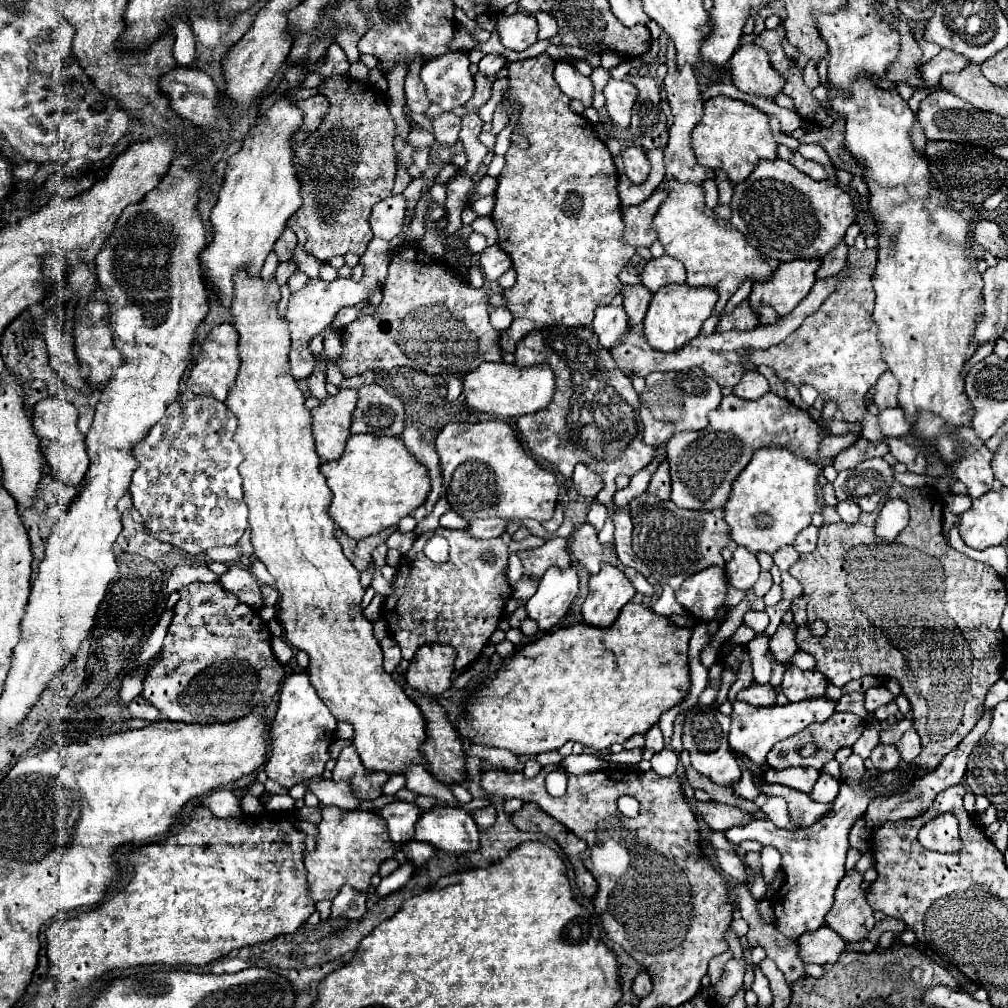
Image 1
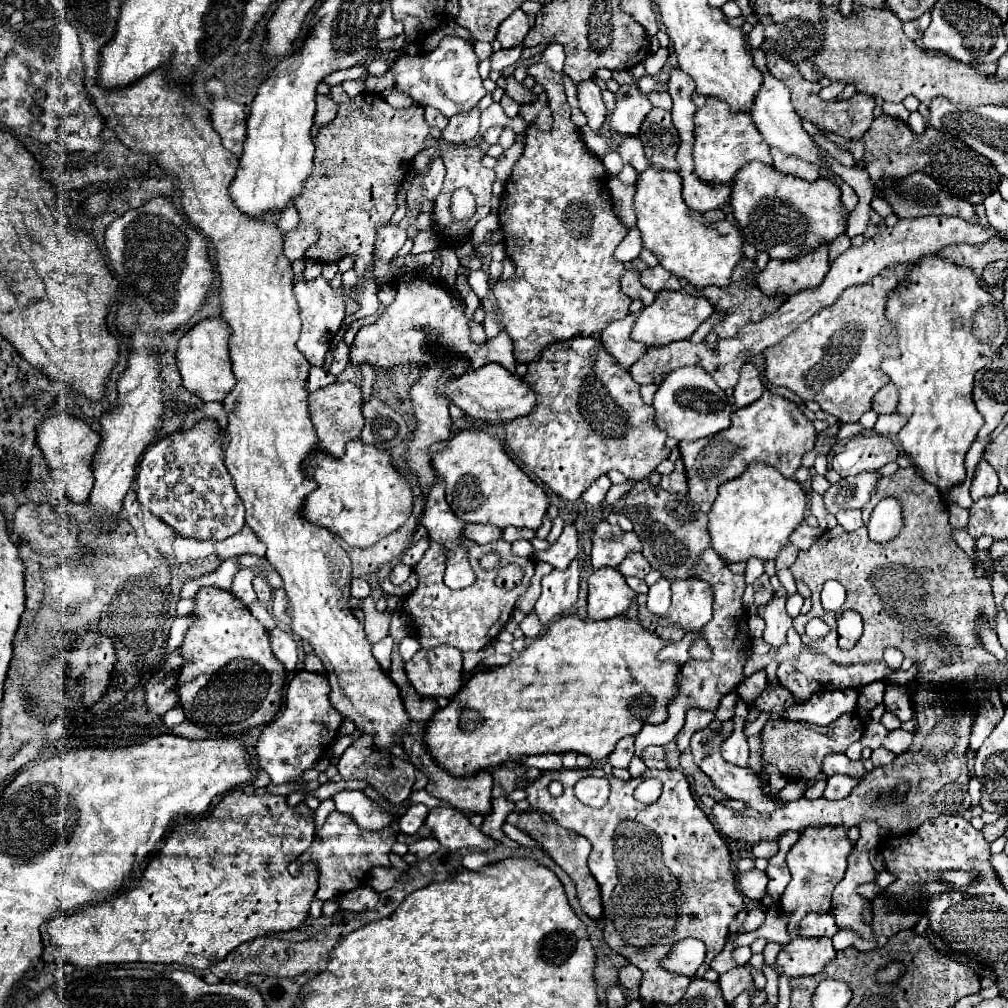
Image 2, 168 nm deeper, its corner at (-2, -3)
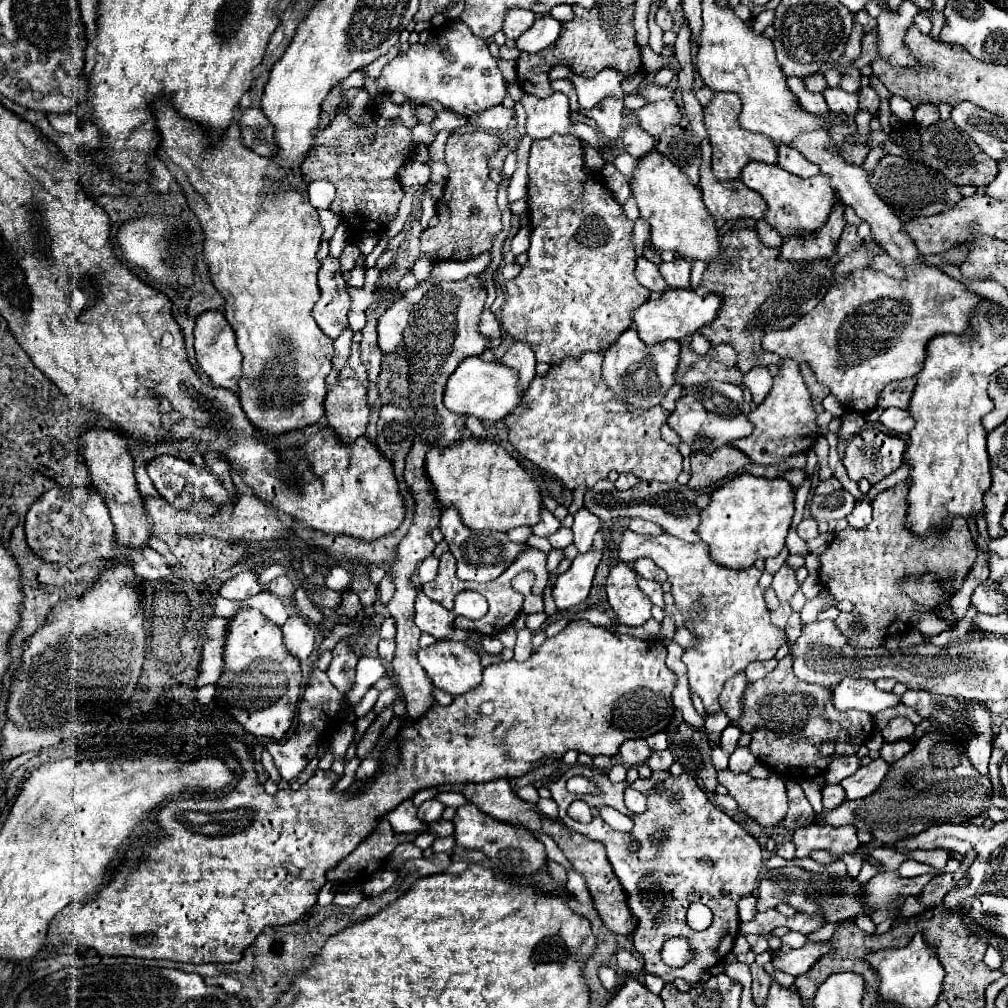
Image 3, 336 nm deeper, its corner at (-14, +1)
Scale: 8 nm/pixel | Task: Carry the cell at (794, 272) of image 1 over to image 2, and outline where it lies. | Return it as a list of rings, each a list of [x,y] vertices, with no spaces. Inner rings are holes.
[[[829,248],[809,252],[799,260],[769,260],[767,268],[757,276],[757,286],[767,296],[793,296],[803,290],[817,288],[829,272]]]

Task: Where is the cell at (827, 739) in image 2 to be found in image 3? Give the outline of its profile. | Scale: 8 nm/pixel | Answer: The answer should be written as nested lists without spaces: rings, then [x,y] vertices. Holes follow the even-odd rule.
[[[785,656],[777,664],[775,672],[769,672],[765,678],[747,684],[745,694],[743,694],[743,712],[737,720],[731,720],[731,724],[737,724],[741,732],[749,732],[753,736],[749,750],[761,762],[765,762],[765,766],[769,766],[775,774],[783,776],[785,780],[803,780],[803,778],[821,776],[831,762],[831,758],[819,756],[819,748],[823,742],[833,740],[837,744],[835,754],[849,756],[849,754],[855,754],[867,742],[867,738],[873,734],[873,716],[871,714],[859,712],[859,710],[837,712],[835,706],[831,704],[831,688],[823,688],[819,684],[809,684],[809,682],[799,680],[791,668],[791,656]]]

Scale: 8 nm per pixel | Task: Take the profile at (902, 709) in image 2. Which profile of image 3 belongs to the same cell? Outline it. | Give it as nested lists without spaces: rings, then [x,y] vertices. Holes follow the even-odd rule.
[[[907,690],[903,694],[903,704],[911,706],[921,718],[935,720],[935,724],[939,728],[947,728],[947,730],[953,730],[953,732],[961,734],[967,756],[971,758],[971,764],[983,776],[989,774],[987,766],[989,766],[989,758],[991,758],[991,750],[993,750],[993,718],[991,718],[991,712],[987,708],[983,708],[975,700],[965,700],[965,698],[955,698],[955,696],[941,696],[941,694],[935,696],[935,694],[925,692],[925,690]]]

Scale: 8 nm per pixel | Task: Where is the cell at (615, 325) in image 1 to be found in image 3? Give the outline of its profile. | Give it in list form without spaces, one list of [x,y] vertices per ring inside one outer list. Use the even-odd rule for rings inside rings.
[[[629,328],[619,336],[619,340],[605,352],[603,360],[603,382],[605,386],[623,402],[637,408],[653,408],[661,404],[669,388],[675,384],[675,370],[679,364],[681,344],[677,340],[667,340],[663,344],[647,346],[639,340],[637,332]]]

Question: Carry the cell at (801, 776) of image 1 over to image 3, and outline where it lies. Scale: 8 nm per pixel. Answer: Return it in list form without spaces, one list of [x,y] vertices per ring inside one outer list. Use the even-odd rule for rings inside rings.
[[[827,784],[827,786],[823,788],[823,806],[825,806],[825,808],[835,810],[837,806],[841,806],[843,800],[845,800],[845,790],[843,790],[839,784],[837,784],[837,786]]]

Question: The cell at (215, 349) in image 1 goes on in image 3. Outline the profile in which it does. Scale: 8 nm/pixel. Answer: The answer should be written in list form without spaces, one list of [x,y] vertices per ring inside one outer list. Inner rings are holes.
[[[209,310],[195,320],[195,352],[199,368],[213,380],[215,386],[223,386],[237,392],[237,382],[241,378],[241,352],[237,350],[235,332],[223,312]]]

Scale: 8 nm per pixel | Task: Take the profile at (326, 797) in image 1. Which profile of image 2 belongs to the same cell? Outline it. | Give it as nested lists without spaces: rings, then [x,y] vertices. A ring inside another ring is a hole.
[[[341,790],[333,796],[333,802],[339,812],[351,816],[353,822],[365,830],[385,828],[395,818],[393,814],[385,812],[377,802],[373,802],[359,790]]]

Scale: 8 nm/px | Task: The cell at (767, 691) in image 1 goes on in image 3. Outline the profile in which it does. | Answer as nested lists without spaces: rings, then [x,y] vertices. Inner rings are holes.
[[[775,658],[765,660],[765,662],[759,662],[759,660],[757,660],[757,662],[751,662],[751,664],[745,668],[745,674],[747,674],[749,682],[755,682],[755,680],[767,676],[767,672],[771,672],[775,666],[777,666],[777,660],[775,660]]]

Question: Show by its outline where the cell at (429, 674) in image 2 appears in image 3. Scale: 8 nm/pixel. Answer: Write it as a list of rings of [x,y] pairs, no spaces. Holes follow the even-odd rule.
[[[455,640],[435,642],[433,646],[421,648],[417,656],[419,656],[419,664],[425,668],[433,686],[445,690],[451,696],[465,694],[481,684],[481,670],[483,670],[481,656],[467,642],[455,642]]]

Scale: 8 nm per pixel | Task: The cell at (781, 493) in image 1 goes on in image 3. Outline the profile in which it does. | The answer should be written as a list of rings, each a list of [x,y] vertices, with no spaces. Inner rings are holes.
[[[741,474],[725,480],[711,492],[709,506],[699,514],[701,524],[697,534],[709,546],[709,556],[715,564],[731,570],[743,570],[753,566],[757,558],[765,560],[781,552],[793,512],[793,486],[787,480],[767,480],[753,474]]]

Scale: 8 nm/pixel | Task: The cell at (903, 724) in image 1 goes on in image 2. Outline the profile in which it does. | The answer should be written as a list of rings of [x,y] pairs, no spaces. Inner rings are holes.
[[[871,720],[865,726],[860,742],[863,747],[869,747],[874,750],[882,745],[887,735],[887,729],[880,722]]]

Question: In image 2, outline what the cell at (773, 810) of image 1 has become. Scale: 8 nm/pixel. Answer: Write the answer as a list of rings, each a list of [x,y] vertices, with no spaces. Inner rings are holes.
[[[709,726],[697,730],[691,736],[691,754],[693,754],[695,764],[711,778],[715,788],[719,788],[725,796],[729,796],[733,800],[743,800],[743,802],[749,804],[749,808],[753,808],[753,810],[757,810],[761,814],[773,812],[775,810],[775,802],[769,796],[765,796],[763,786],[759,784],[759,778],[755,776],[755,772],[751,772],[749,768],[741,768],[741,766],[735,766],[735,764],[729,764],[729,762],[723,760],[723,756],[721,756],[723,740],[725,738],[721,736],[721,730],[711,730]]]

